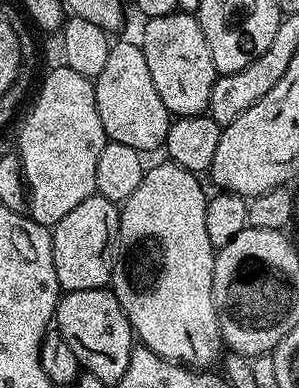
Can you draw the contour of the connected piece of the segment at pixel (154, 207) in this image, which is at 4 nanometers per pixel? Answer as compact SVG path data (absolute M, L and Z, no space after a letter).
M171 162L145 171L134 194L120 208L120 229L116 235L116 259L110 289L132 325L135 339L154 354L193 370L208 370L220 356L220 323L214 302L214 262L217 249L206 234L206 206L209 197L199 184L197 173L187 172Z

